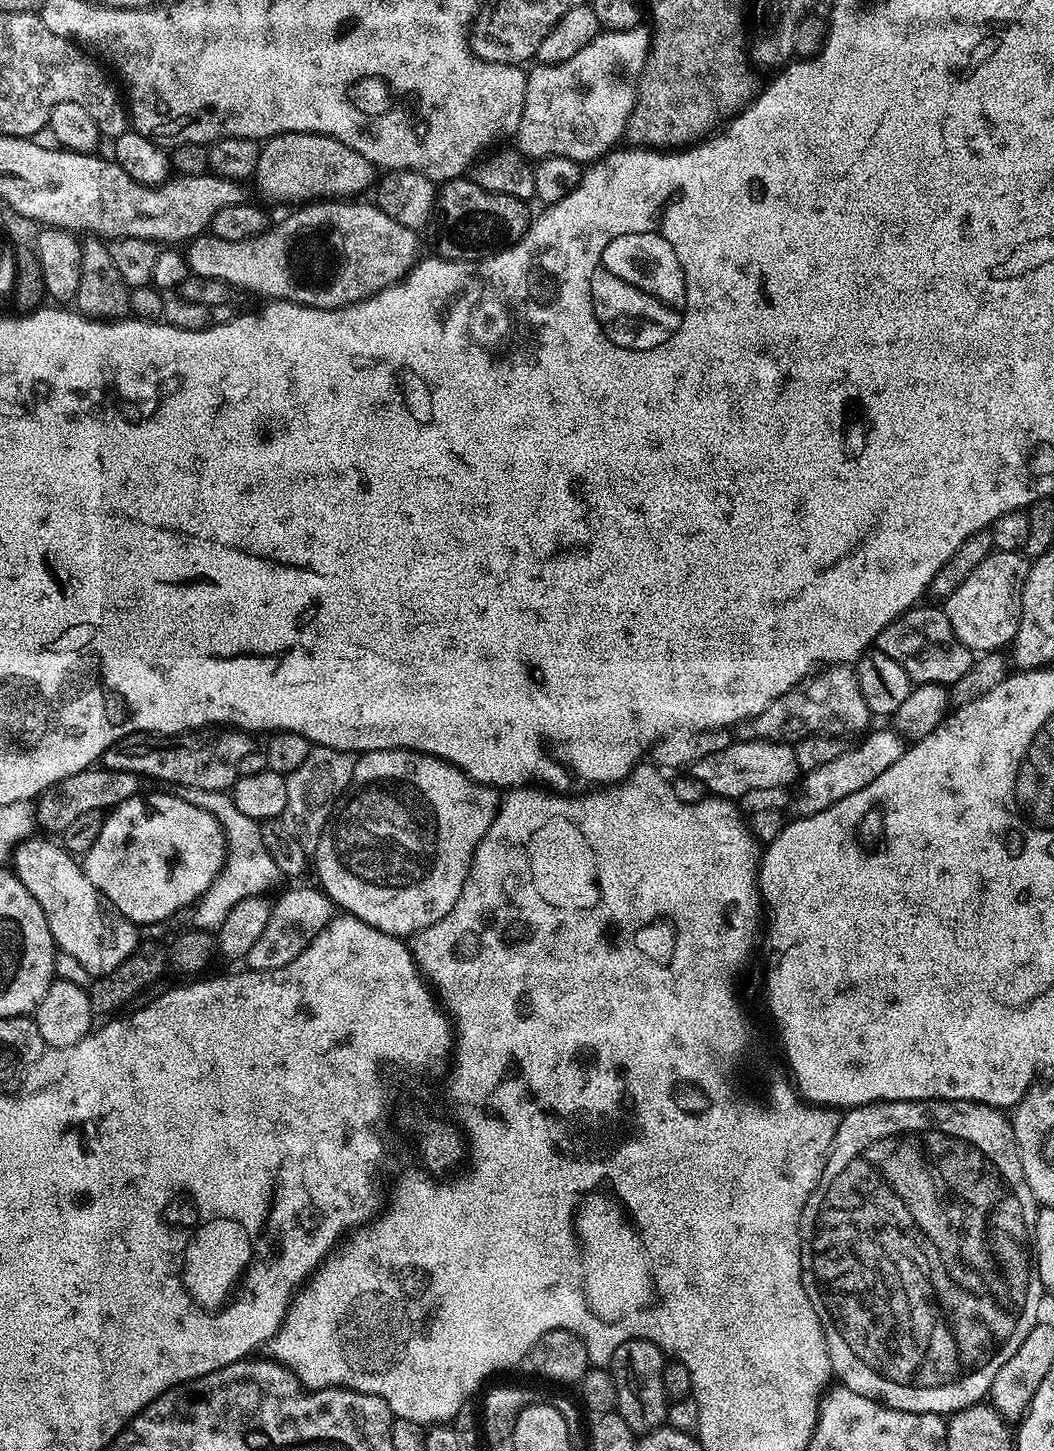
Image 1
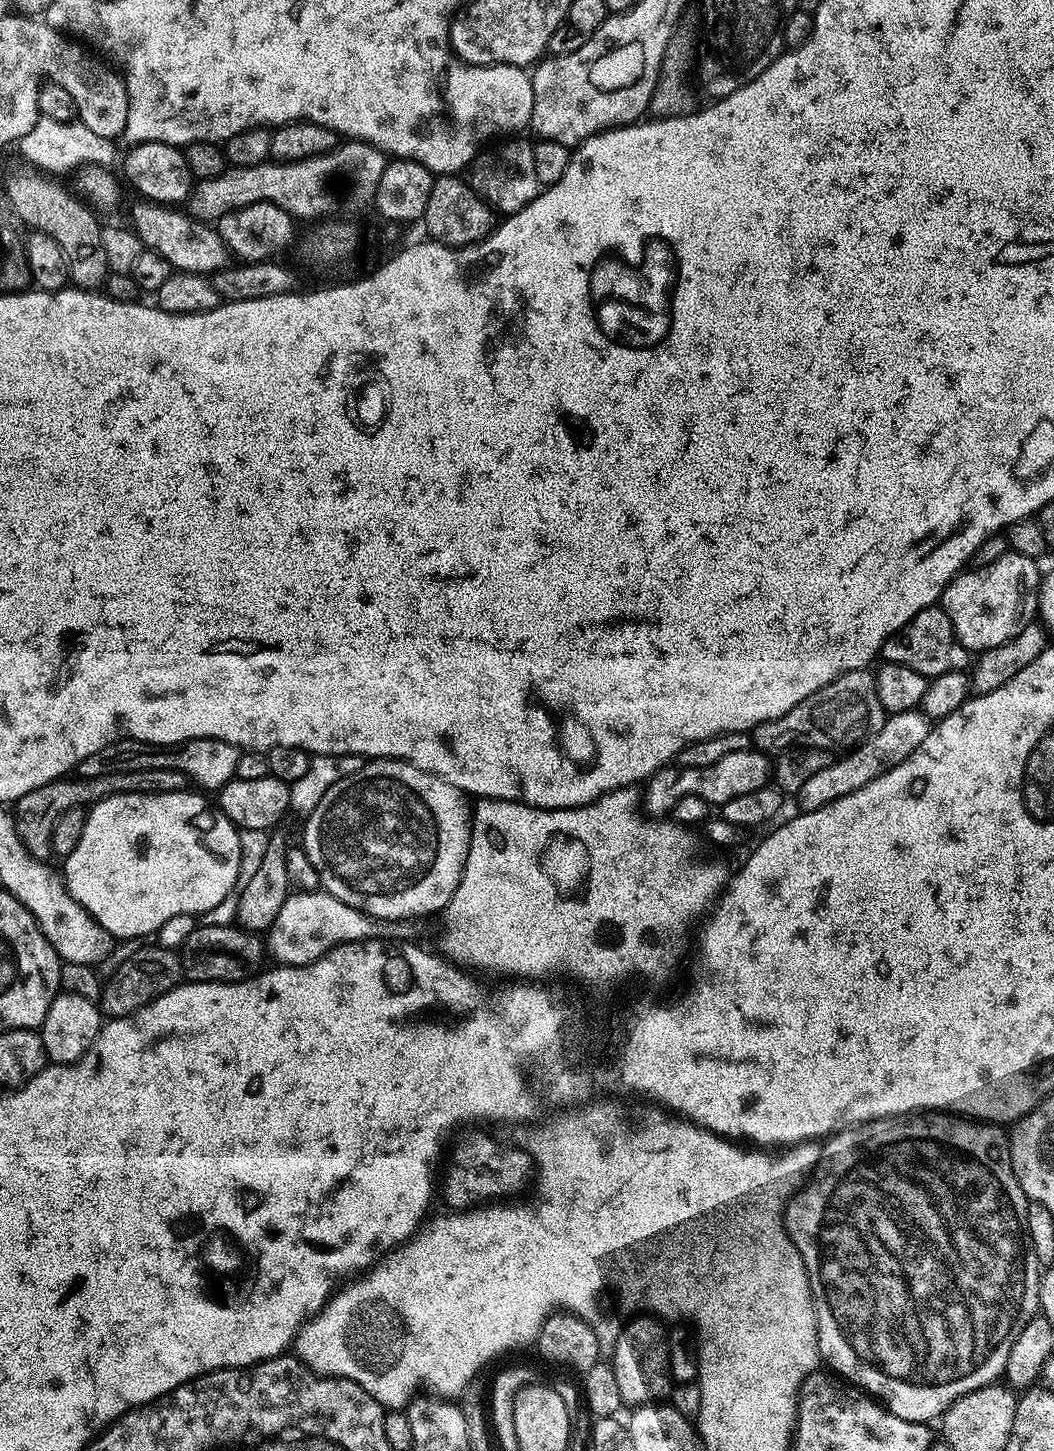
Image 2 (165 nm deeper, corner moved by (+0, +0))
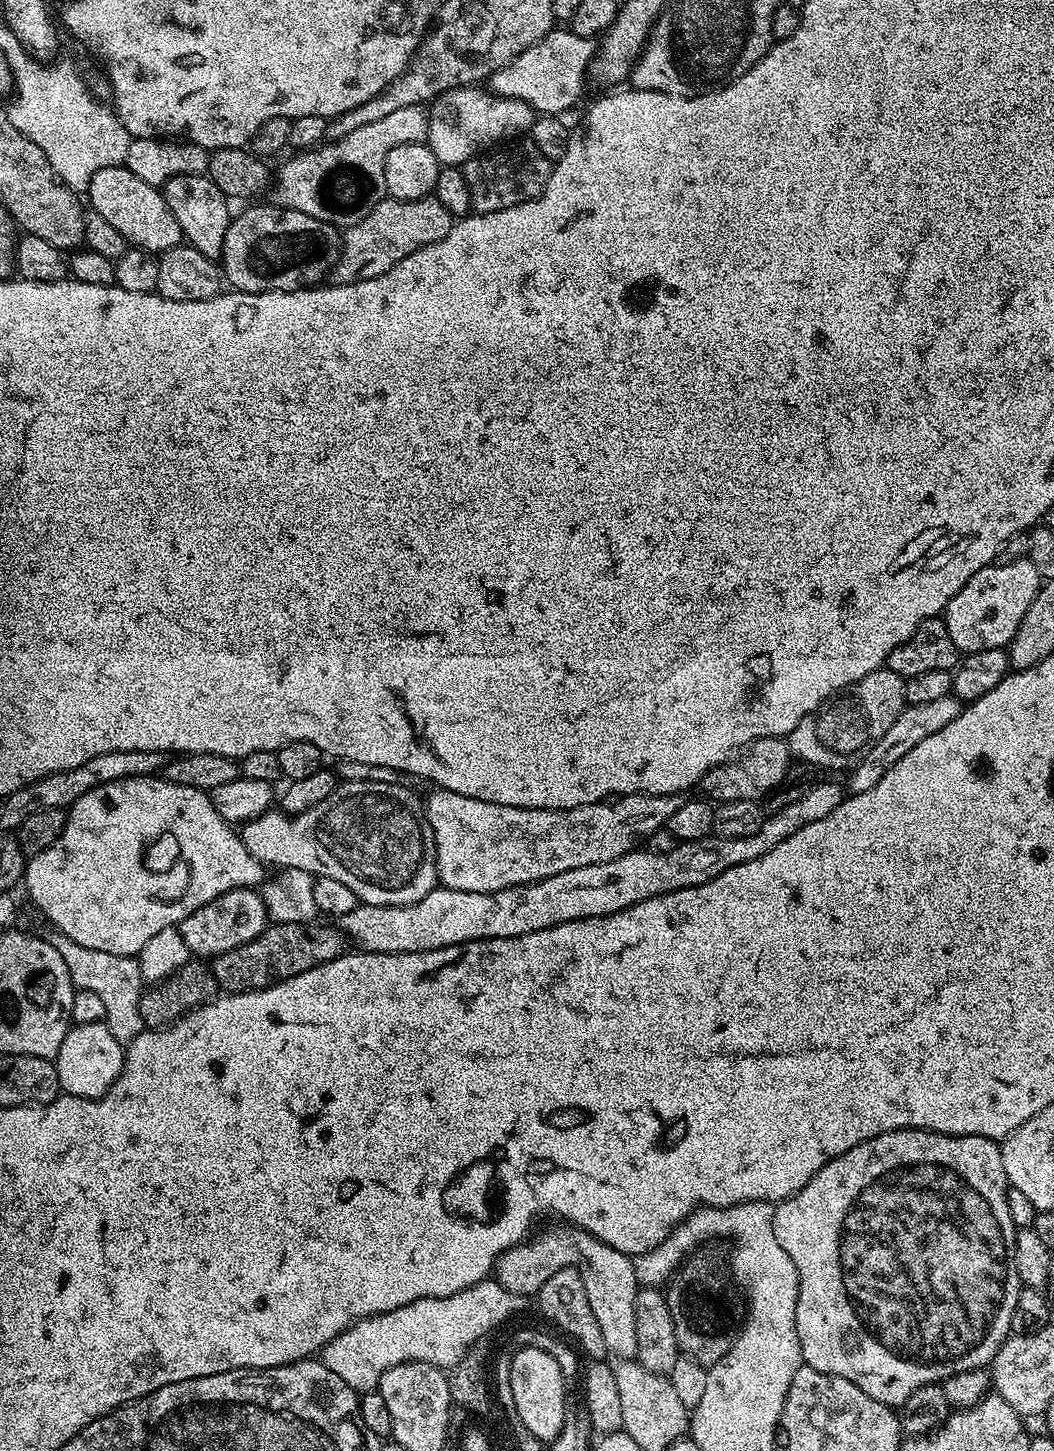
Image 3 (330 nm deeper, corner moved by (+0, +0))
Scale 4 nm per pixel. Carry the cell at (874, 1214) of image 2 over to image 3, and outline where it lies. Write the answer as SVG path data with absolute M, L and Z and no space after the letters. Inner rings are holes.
M899 1128L893 1132L879 1132L874 1138L862 1142L850 1150L846 1150L846 1154L826 1162L826 1166L822 1166L822 1170L818 1170L818 1174L814 1174L814 1178L810 1178L810 1182L806 1182L806 1186L802 1186L802 1190L798 1190L798 1194L794 1194L789 1200L779 1201L775 1205L772 1214L772 1225L774 1226L774 1238L778 1238L778 1246L782 1246L782 1250L786 1250L786 1254L790 1254L790 1262L794 1262L794 1266L798 1270L798 1282L800 1285L798 1286L798 1300L796 1301L796 1329L798 1330L801 1361L807 1367L814 1370L822 1370L822 1374L834 1374L854 1382L854 1386L858 1386L858 1390L862 1390L870 1398L874 1398L878 1402L889 1406L903 1406L906 1398L910 1398L910 1394L914 1394L914 1390L918 1390L918 1386L938 1384L948 1380L954 1374L965 1372L966 1370L974 1370L975 1368L987 1369L991 1360L998 1354L998 1350L1013 1331L1013 1321L1016 1318L1016 1303L1022 1287L1019 1275L1015 1270L1015 1258L1013 1256L1018 1229L1015 1222L1010 1218L1010 1206L1008 1205L1009 1187L1006 1170L1002 1166L1000 1144L997 1141L985 1136L947 1136L945 1132L927 1132L925 1128Z

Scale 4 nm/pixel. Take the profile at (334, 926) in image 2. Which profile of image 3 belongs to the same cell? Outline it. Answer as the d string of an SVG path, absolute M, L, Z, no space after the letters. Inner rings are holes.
M824 780L813 788L808 788L797 800L781 806L777 812L769 811L765 815L762 826L754 830L754 834L746 834L742 838L722 838L711 834L701 840L683 841L677 843L670 852L653 852L651 850L633 850L622 854L622 858L614 858L610 862L602 862L594 866L586 866L578 870L566 870L562 874L554 874L545 880L533 884L519 884L497 892L467 892L437 886L426 894L426 898L418 898L413 904L365 904L339 917L338 927L353 945L359 946L366 952L425 952L449 948L455 944L468 944L472 940L489 940L490 938L510 938L522 934L534 934L534 930L546 930L550 926L558 926L566 922L609 916L623 908L632 908L646 898L654 898L658 894L670 894L674 890L697 888L718 874L726 874L734 866L742 866L742 862L754 862L754 858L762 858L778 842L786 842L790 834L798 834L802 826L810 826L810 822L818 822L818 818L826 818L826 814L838 810L838 806L846 799L846 788L843 783L835 784L832 780Z

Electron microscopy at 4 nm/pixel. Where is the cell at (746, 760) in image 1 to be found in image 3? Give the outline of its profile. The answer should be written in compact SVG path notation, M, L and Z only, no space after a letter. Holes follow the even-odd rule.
M436 788L426 796L428 821L436 839L436 875L445 888L497 892L519 884L533 884L566 870L610 862L614 858L622 858L622 854L633 851L639 845L636 844L639 840L647 841L658 829L665 827L671 815L685 801L680 794L659 796L633 792L630 796L617 795L611 802L579 804L573 808L515 808Z

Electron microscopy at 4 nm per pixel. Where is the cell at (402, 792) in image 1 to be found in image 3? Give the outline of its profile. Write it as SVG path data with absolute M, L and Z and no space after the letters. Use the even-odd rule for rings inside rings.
M345 780L337 783L336 788L325 801L318 802L313 809L306 810L305 813L291 816L281 810L263 812L258 818L254 818L250 823L243 825L239 829L240 840L246 846L246 850L250 850L250 854L254 858L258 858L261 864L265 866L277 864L275 867L280 870L300 867L304 871L311 872L313 877L335 878L337 882L350 886L350 890L354 890L357 901L365 904L389 904L390 906L413 904L418 902L418 898L426 898L426 894L430 894L430 890L437 887L438 884L436 875L436 839L428 821L425 801L421 797L419 800L418 797L420 796L415 791L408 789L406 786L392 785L390 782Z

